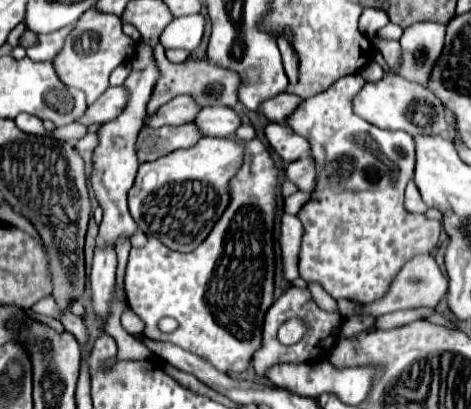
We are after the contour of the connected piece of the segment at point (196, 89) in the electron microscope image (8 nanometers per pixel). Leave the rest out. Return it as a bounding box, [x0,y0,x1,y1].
[148,43,240,114]

